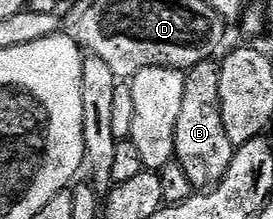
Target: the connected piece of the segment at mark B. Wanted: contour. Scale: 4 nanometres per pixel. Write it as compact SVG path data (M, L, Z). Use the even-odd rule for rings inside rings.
M211 59L185 70L184 103L180 103L180 119L176 119L174 155L198 191L209 191L222 182L236 148L228 139L228 131L224 131L224 119L220 115L218 66L219 62Z

